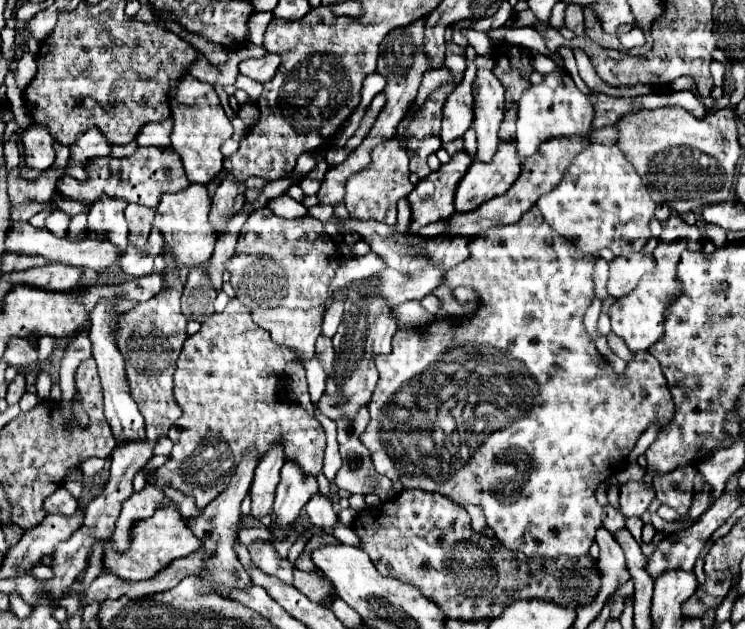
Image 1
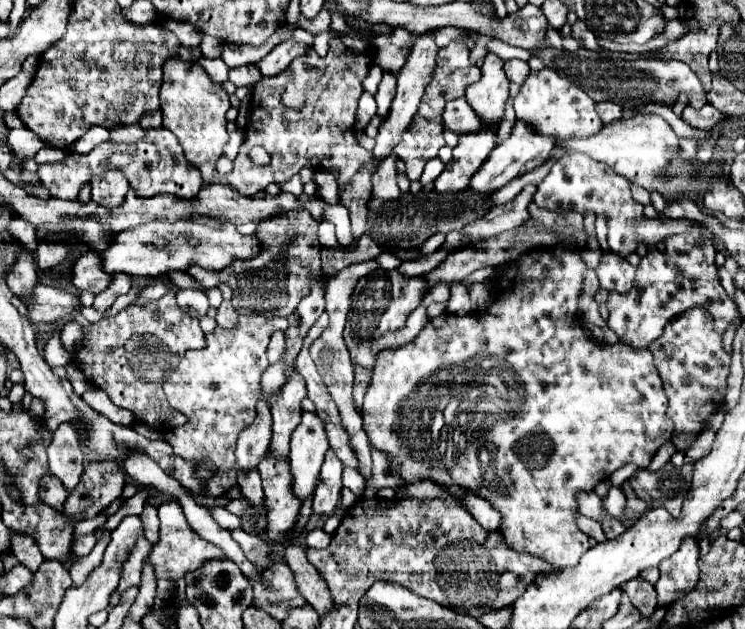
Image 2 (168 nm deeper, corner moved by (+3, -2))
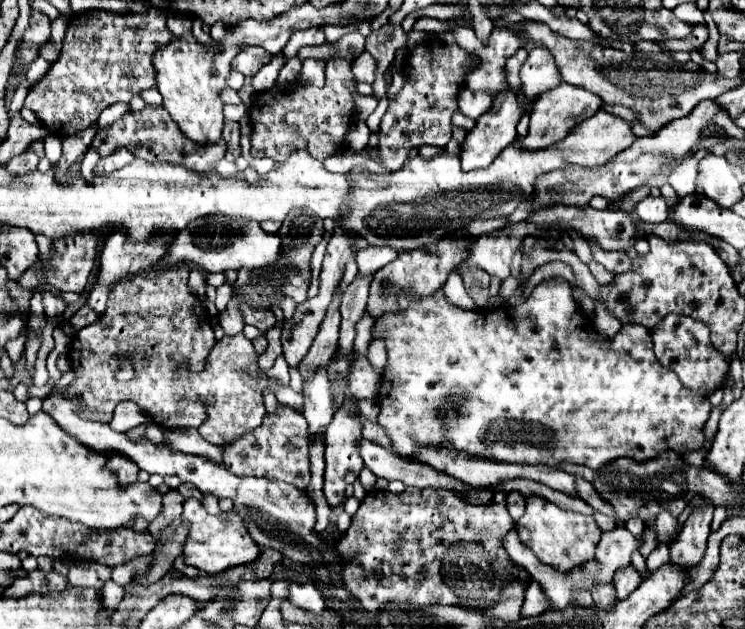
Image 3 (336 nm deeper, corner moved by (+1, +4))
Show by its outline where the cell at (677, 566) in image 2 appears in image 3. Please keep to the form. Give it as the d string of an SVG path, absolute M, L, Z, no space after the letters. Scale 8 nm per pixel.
M705 499L705 507L701 513L691 513L683 523L683 529L675 543L669 547L671 563L679 567L695 567L707 549L709 523L713 517L713 503Z

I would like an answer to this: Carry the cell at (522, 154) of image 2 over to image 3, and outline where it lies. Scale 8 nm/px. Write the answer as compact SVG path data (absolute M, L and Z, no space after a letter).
M561 83L559 87L555 87L555 91L547 91L547 95L539 95L539 99L535 99L531 103L529 131L525 137L517 137L517 141L521 147L527 147L529 151L539 151L543 147L549 147L549 145L557 143L559 139L563 139L577 123L591 117L599 109L601 103L603 103L601 97L597 97L581 87Z

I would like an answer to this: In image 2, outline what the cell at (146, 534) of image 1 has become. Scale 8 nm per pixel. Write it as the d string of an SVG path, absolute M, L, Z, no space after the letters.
M167 501L159 507L159 521L161 521L161 531L159 531L161 539L149 555L153 561L153 567L155 567L157 579L177 581L177 579L183 579L185 573L191 573L193 569L199 569L201 565L205 565L205 561L223 557L221 549L217 549L213 543L197 537L197 533L193 533L193 529L189 529L183 509L181 509L181 505L177 505L177 501Z

